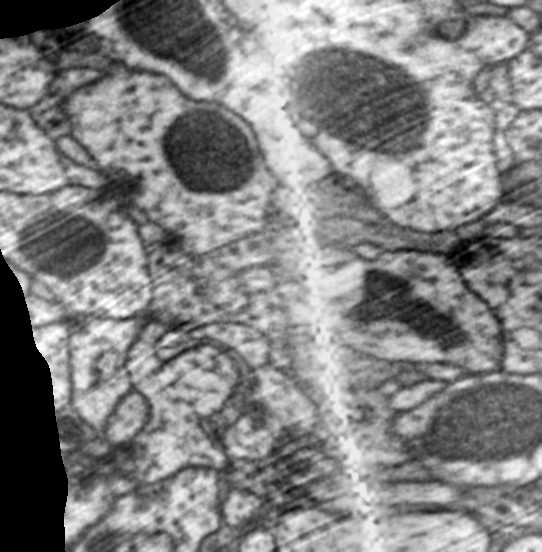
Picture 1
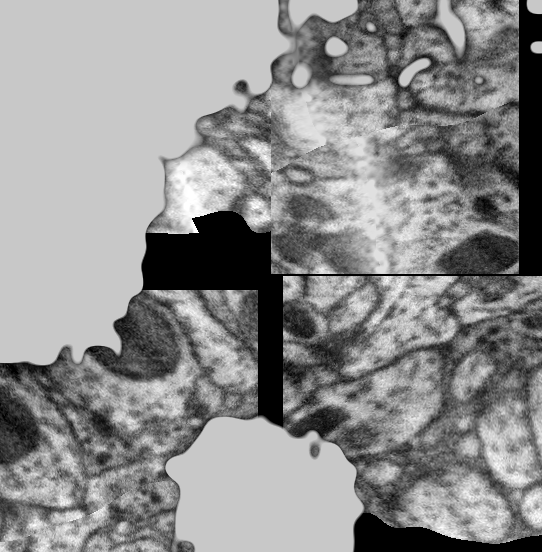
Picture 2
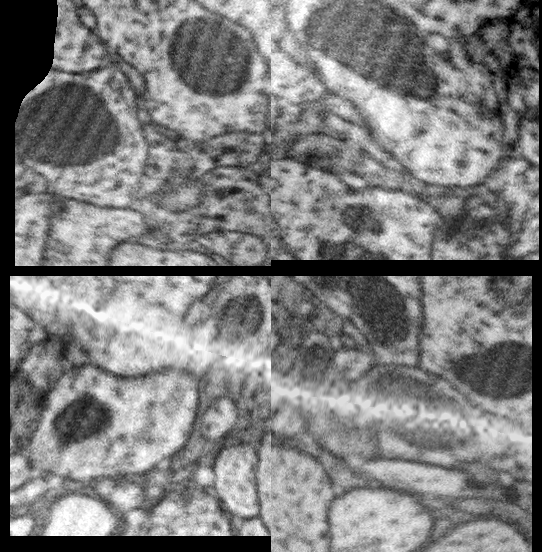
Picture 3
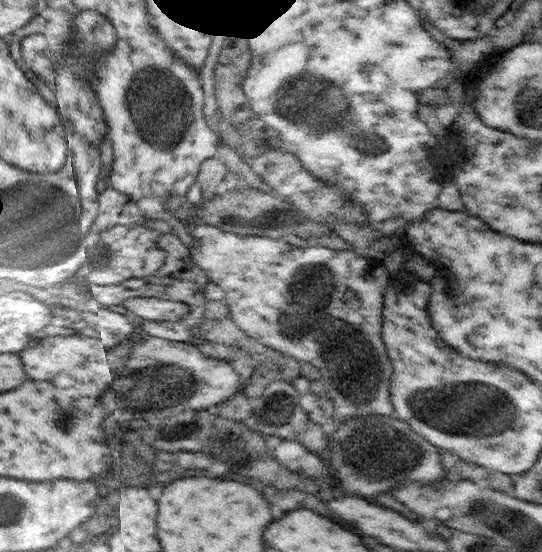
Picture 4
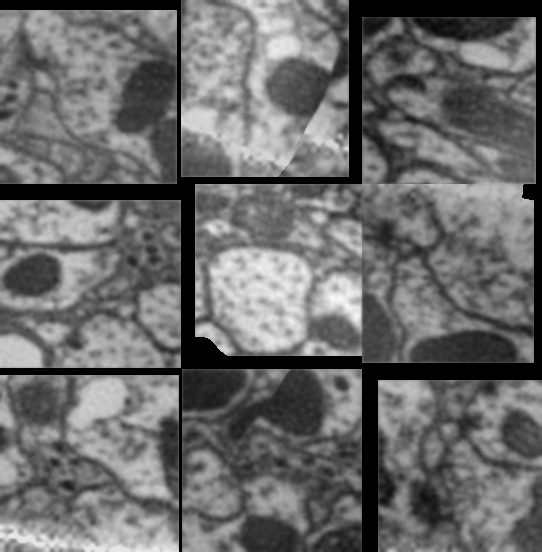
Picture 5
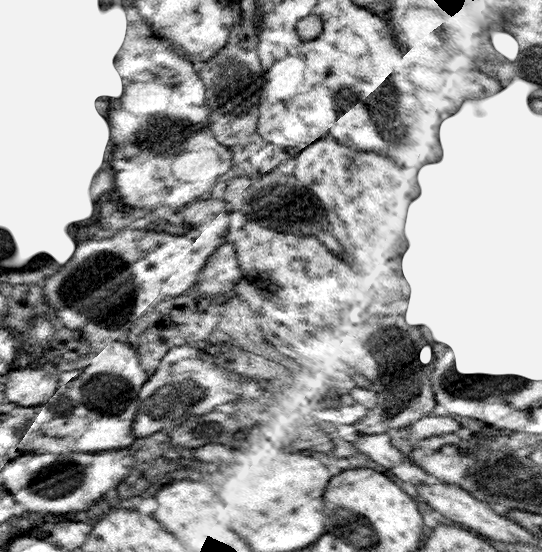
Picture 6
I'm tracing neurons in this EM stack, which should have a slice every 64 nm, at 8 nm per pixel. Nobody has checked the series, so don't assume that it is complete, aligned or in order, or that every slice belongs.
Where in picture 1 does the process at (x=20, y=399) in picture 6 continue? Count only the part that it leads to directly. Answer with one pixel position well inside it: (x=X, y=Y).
(x=129, y=418)

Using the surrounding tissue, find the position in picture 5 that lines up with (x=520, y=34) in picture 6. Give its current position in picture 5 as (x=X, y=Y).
(x=503, y=398)

